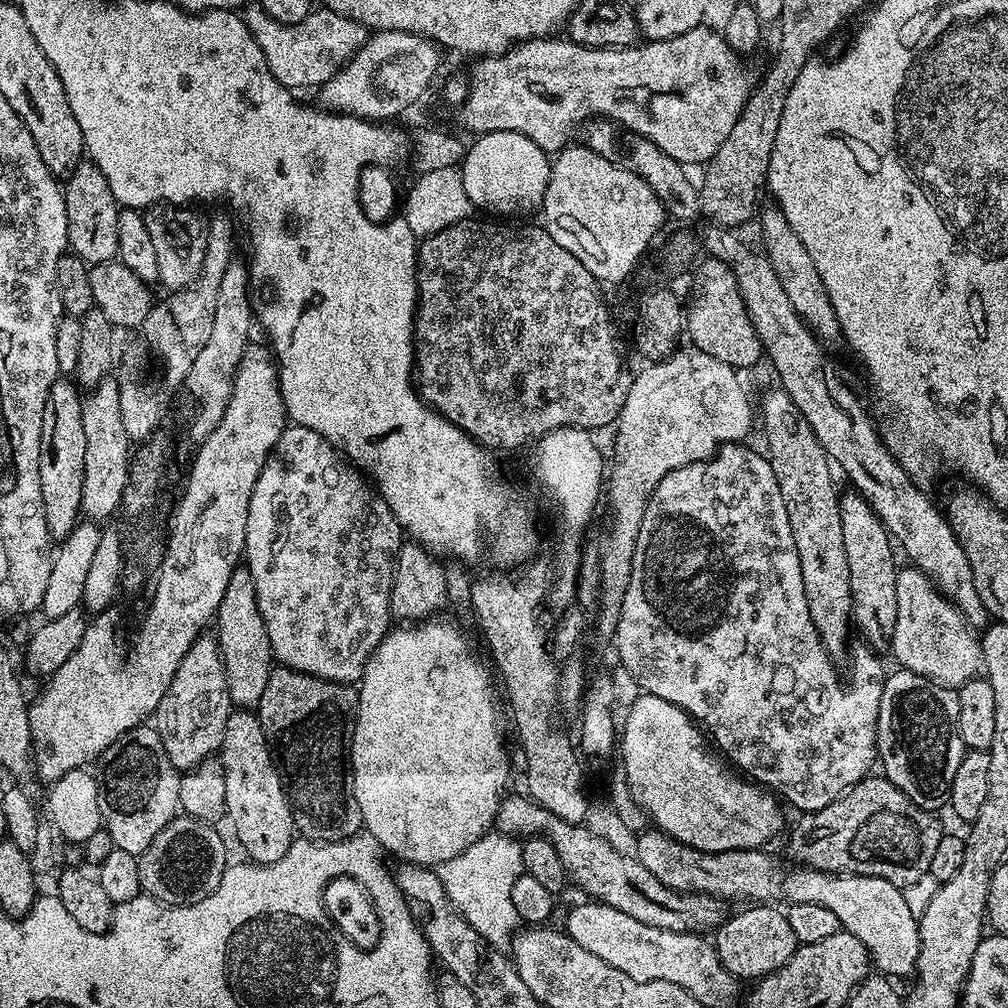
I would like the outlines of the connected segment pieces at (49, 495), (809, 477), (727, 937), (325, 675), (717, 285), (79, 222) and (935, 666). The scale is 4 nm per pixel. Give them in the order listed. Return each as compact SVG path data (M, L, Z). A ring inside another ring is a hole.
M57 379L46 402L40 442L40 481L46 526L53 541L63 542L78 525L82 513L82 482L86 470L86 430L82 426L82 396L71 379Z
M773 386L772 389L769 390L768 393L764 396L764 401L761 404L758 404L758 420L764 423L764 440L768 443L768 449L766 449L766 455L768 457L768 461L770 462L770 466L774 470L774 478L778 478L778 490L782 490L782 502L786 502L786 518L790 518L790 530L794 534L794 546L798 550L798 562L802 566L802 582L804 583L804 589L806 590L806 602L808 603L808 609L810 610L810 618L814 622L814 626L818 630L818 634L820 635L820 641L822 642L822 646L826 651L828 651L829 656L832 657L833 661L840 662L840 659L845 659L846 653L850 648L850 639L848 640L848 628L850 632L850 625L853 623L852 618L852 591L850 590L850 566L846 566L846 546L842 546L842 518L840 517L840 496L838 495L838 491L836 492L836 484L832 481L832 468L833 465L830 463L827 454L822 450L822 446L818 442L818 438L814 434L814 430L810 430L810 422L806 422L806 418L802 418L802 414L798 410L798 406L794 406L794 402L790 398L790 394L786 394L783 388L779 386Z
M748 906L745 912L737 916L729 915L724 923L714 932L716 953L726 966L731 976L744 982L755 982L761 976L769 976L778 970L796 953L797 943L794 930L790 930L790 922L783 911L776 906Z
M299 426L285 427L274 450L268 455L262 474L258 476L258 482L254 482L254 490L250 494L243 555L246 566L254 578L254 586L258 590L258 610L262 610L262 618L266 622L266 634L270 634L273 657L285 668L293 668L339 684L355 685L362 679L368 659L376 653L376 647L388 635L390 625L394 620L390 610L390 590L396 573L396 555L400 552L401 543L400 524L394 518L390 506L386 506L386 502L380 497L375 487L365 479L359 467L345 459L333 444L326 442L326 438L322 438L322 434L314 434L314 430Z
M704 258L696 268L696 281L692 284L692 301L686 304L686 336L691 347L710 354L710 358L718 358L718 362L729 364L732 368L743 370L752 368L762 360L762 345L752 325L752 319L744 305L744 296L738 290L736 279L730 265L721 260Z
M82 162L67 177L63 189L69 249L90 266L117 259L118 218L122 208L117 204L102 170L98 170L94 163Z
M904 566L896 573L898 586L898 622L894 622L894 638L890 656L897 660L906 672L922 674L943 688L959 690L971 680L985 675L988 663L984 657L981 637L966 622L964 615L932 582L927 572Z

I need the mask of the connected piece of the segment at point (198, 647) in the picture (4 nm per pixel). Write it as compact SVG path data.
M202 634L179 664L166 694L154 713L156 733L162 738L162 746L174 767L177 770L191 770L204 760L215 757L224 741L228 716L233 711L234 705L229 698L229 686L226 684L225 664L222 662L219 641L213 635Z

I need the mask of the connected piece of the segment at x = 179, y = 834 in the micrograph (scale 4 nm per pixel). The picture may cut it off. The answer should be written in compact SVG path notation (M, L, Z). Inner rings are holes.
M183 814L173 817L138 858L141 889L168 905L193 905L212 894L228 865L224 840L215 828Z

